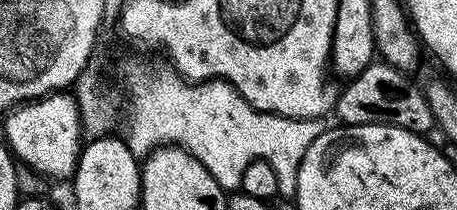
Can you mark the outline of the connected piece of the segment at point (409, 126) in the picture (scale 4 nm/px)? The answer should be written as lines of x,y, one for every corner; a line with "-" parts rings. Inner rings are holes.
374,62
366,66
360,74
348,81
346,88
342,87
337,96
335,116
345,126
371,126
386,124
399,126
417,136
425,136
434,131
431,106
427,106
425,93
420,87
409,81
410,77
400,72
395,66
384,62

